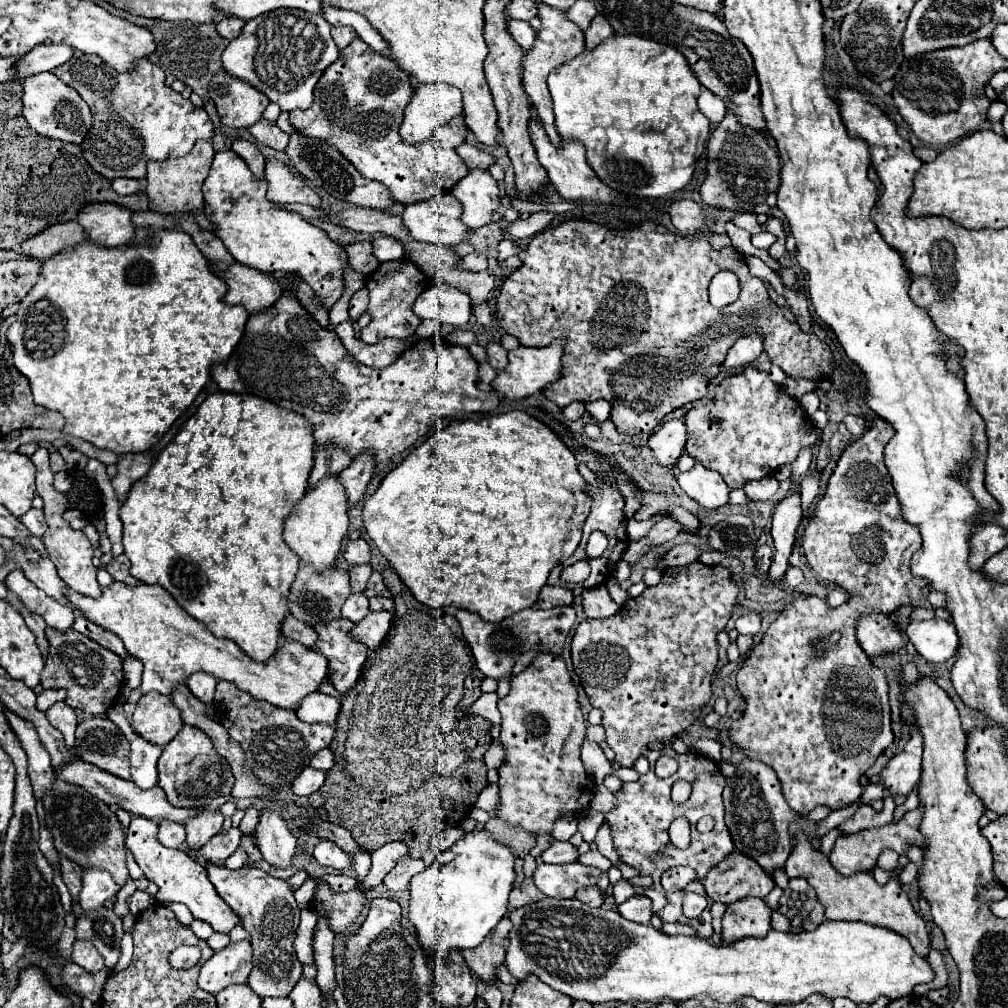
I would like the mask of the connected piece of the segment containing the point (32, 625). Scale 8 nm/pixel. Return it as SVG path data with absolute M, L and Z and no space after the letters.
M19 607L19 613L23 615L23 619L25 619L25 623L27 623L27 627L31 629L31 633L35 635L35 639L37 639L37 645L39 645L39 649L41 649L41 653L47 657L47 639L45 639L45 621L39 617L39 615L35 615L35 613L31 613L27 607Z

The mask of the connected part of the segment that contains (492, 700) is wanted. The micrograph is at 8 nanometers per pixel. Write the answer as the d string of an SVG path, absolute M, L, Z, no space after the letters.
M483 693L483 695L471 705L471 713L479 715L479 717L483 717L483 719L487 719L487 721L491 721L493 725L497 725L497 723L501 721L501 715L499 715L499 711L497 711L497 701L499 701L497 693Z

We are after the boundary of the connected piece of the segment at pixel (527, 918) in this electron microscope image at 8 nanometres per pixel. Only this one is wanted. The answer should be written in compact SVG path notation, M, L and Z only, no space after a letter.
M545 897L515 909L511 913L511 923L513 929L509 931L505 963L513 977L523 981L527 975L535 975L571 999L583 999L589 1003L649 1003L663 999L679 1003L701 993L709 995L717 1003L737 1003L743 997L755 997L757 1001L769 1001L773 1005L791 1005L807 999L813 993L819 993L831 1001L837 997L847 997L855 1003L873 1003L881 995L891 999L911 995L915 985L933 979L931 965L915 955L905 937L859 921L823 921L815 931L807 933L769 931L765 937L743 937L717 947L713 941L697 935L669 937L651 925L627 921L617 911L593 909L577 899L555 901Z

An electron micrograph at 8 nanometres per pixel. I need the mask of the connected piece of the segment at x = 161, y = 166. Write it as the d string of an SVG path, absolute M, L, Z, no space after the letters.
M199 139L193 149L177 159L165 161L147 161L147 197L149 209L157 213L183 213L183 211L201 211L203 209L203 195L201 185L207 179L209 165L213 161L213 145L209 141Z

